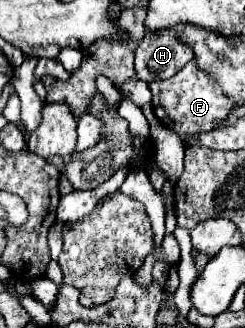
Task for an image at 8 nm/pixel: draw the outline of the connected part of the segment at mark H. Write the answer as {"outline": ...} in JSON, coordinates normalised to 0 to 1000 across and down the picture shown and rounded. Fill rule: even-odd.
{"outline":[[[694,91],[645,104],[604,104],[563,140],[555,165],[555,226],[563,238],[620,250],[637,238],[694,238],[743,201],[792,177],[792,152]]]}

